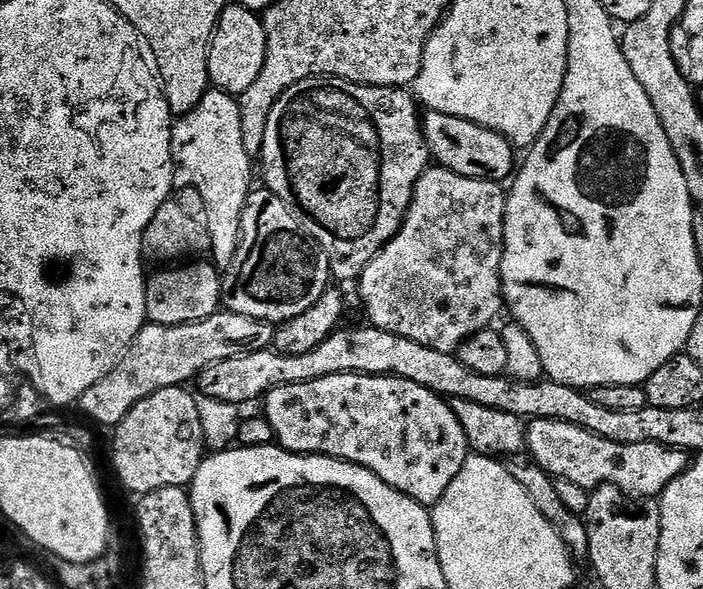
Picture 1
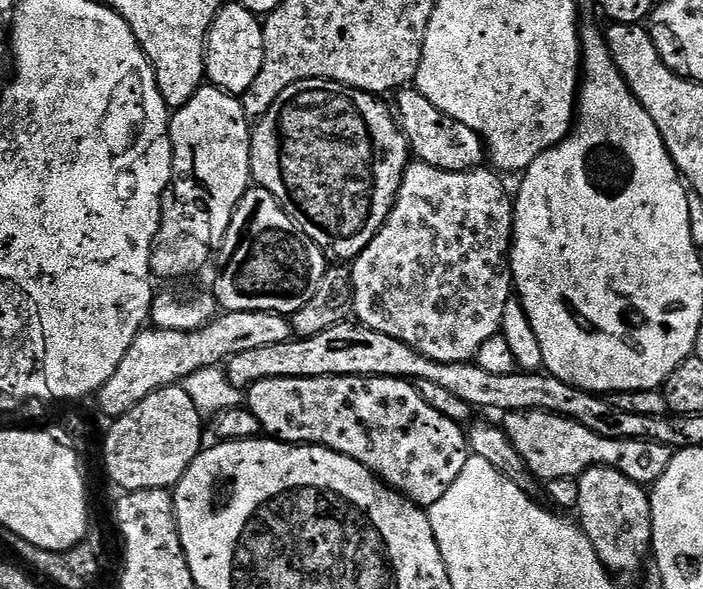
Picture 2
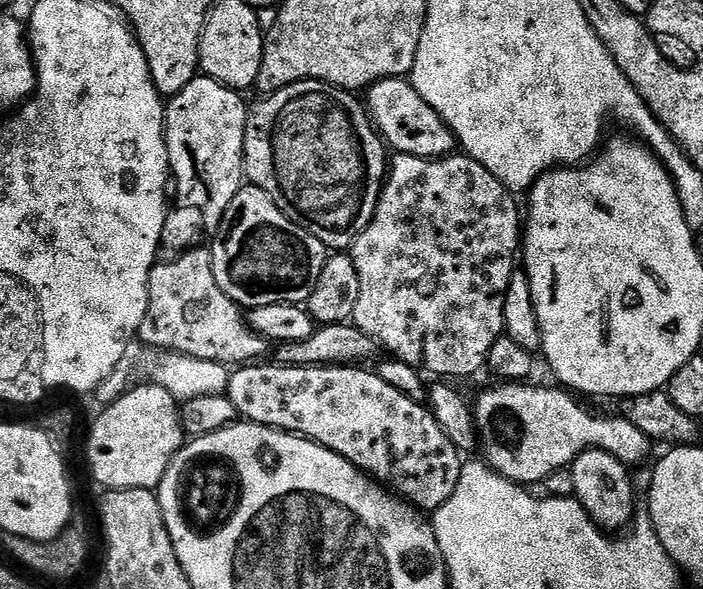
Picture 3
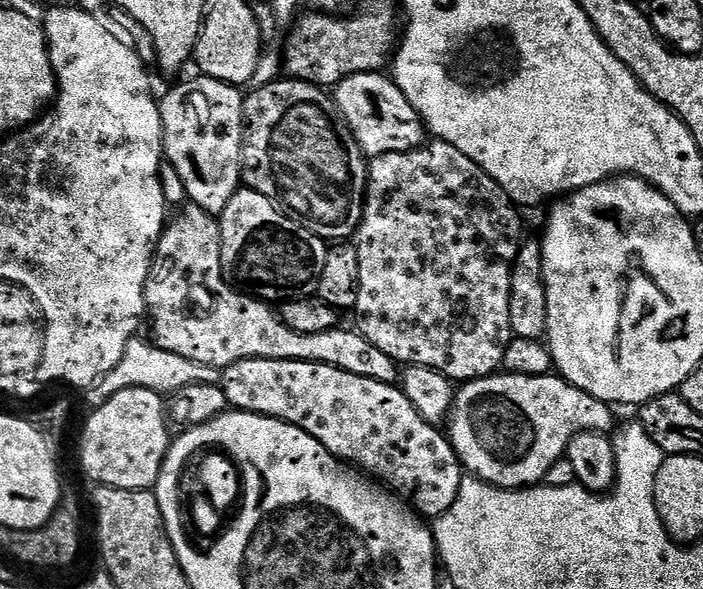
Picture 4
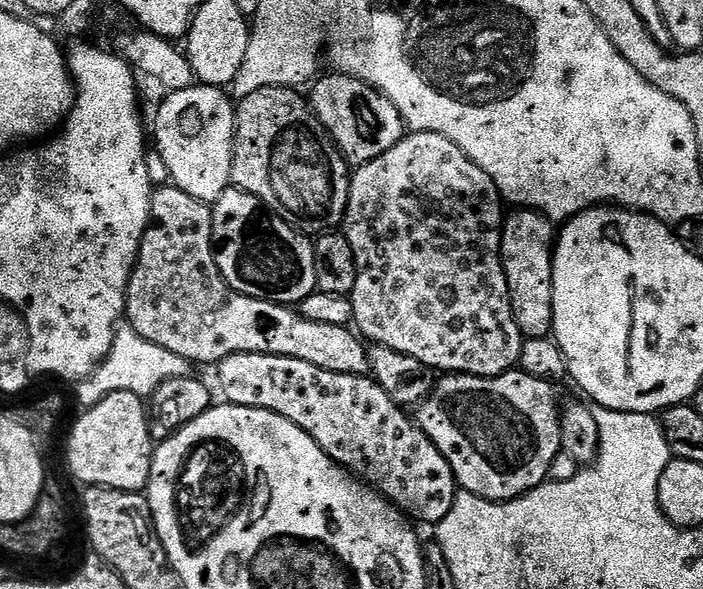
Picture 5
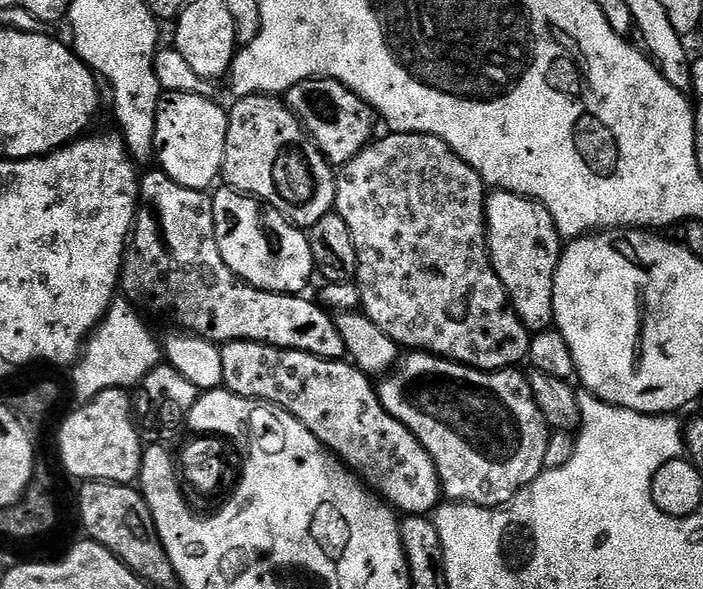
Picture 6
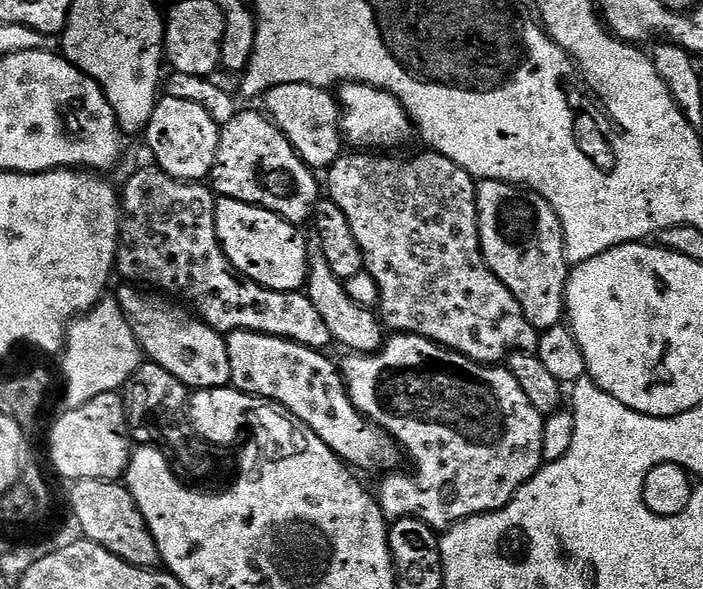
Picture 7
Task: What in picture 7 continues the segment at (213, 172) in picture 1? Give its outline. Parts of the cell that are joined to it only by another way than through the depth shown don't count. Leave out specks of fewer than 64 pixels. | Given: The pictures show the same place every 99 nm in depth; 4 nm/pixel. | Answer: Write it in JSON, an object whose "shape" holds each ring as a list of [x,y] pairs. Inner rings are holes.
{"shape":[[[164,94],[154,106],[154,114],[146,129],[148,148],[152,151],[155,167],[176,180],[204,182],[211,177],[214,158],[218,154],[221,125],[210,118],[198,102],[182,102],[182,98],[170,98]]]}

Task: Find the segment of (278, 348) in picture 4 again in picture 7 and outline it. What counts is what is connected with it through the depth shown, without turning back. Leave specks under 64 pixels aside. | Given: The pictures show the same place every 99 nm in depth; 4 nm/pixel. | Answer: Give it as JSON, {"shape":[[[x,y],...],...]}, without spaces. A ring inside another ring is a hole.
{"shape":[[[149,166],[149,168],[142,169],[141,172],[134,173],[133,176],[125,182],[124,188],[122,184],[122,199],[120,201],[120,245],[116,247],[115,267],[118,276],[121,276],[124,282],[127,282],[129,285],[147,286],[157,293],[167,294],[169,297],[183,302],[195,315],[199,316],[204,323],[209,324],[212,329],[221,334],[230,332],[261,332],[267,336],[280,336],[284,340],[292,340],[294,343],[301,344],[307,348],[317,350],[327,349],[327,344],[331,345],[333,343],[332,335],[326,326],[325,320],[322,319],[322,314],[318,314],[318,310],[314,310],[314,302],[310,302],[310,298],[307,294],[303,291],[279,292],[278,290],[264,288],[261,284],[253,282],[250,277],[240,275],[239,270],[229,262],[224,251],[220,249],[219,238],[216,237],[216,202],[217,197],[207,183],[176,180],[174,177],[166,175],[163,170],[155,166]]]}

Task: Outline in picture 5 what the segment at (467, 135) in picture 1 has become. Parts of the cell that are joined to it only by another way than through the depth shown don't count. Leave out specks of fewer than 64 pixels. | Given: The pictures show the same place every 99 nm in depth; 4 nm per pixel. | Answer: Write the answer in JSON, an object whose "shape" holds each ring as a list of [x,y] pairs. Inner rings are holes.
{"shape":[[[347,74],[332,75],[336,76],[321,75],[310,95],[312,110],[324,123],[325,133],[336,143],[349,165],[359,166],[378,158],[378,154],[386,154],[386,150],[406,134],[405,122],[394,102],[358,78]]]}

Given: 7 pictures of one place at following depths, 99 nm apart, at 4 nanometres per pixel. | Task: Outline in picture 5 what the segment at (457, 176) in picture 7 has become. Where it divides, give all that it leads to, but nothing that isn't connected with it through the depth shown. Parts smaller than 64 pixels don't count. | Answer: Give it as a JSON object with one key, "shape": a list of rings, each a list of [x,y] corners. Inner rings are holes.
{"shape":[[[409,131],[397,144],[390,146],[386,154],[378,154],[378,158],[359,165],[350,176],[348,215],[344,217],[343,223],[350,246],[354,250],[354,262],[358,266],[358,278],[350,294],[354,306],[352,318],[355,331],[367,341],[385,344],[392,350],[410,354],[410,358],[418,358],[418,362],[440,374],[500,376],[504,372],[513,371],[520,363],[520,351],[526,337],[518,330],[518,322],[514,322],[508,283],[500,257],[505,215],[506,208],[500,191],[494,186],[490,174],[486,174],[482,166],[474,163],[462,149],[450,142],[450,138],[442,134]]]}

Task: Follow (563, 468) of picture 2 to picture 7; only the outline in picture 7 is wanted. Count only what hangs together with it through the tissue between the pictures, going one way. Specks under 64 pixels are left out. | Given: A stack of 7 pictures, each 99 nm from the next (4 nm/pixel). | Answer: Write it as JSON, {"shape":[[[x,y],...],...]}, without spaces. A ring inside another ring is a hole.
{"shape":[[[392,334],[385,339],[383,346],[375,352],[367,354],[352,354],[347,357],[349,360],[342,364],[342,375],[344,385],[348,387],[348,397],[354,402],[354,406],[368,420],[376,424],[384,432],[388,432],[395,438],[401,449],[412,459],[412,464],[416,467],[416,473],[412,477],[403,476],[403,471],[397,470],[391,474],[385,475],[380,484],[378,499],[380,509],[384,511],[385,517],[389,521],[401,520],[407,516],[418,518],[426,522],[431,528],[437,530],[447,530],[456,524],[459,520],[465,520],[471,516],[480,516],[484,512],[496,512],[499,508],[504,508],[512,500],[512,495],[523,486],[523,484],[540,471],[545,463],[542,454],[542,430],[544,429],[545,417],[540,415],[538,410],[522,394],[522,386],[508,373],[507,367],[493,366],[490,364],[479,364],[462,354],[452,352],[440,344],[430,342],[421,336],[409,336],[407,334]]]}

